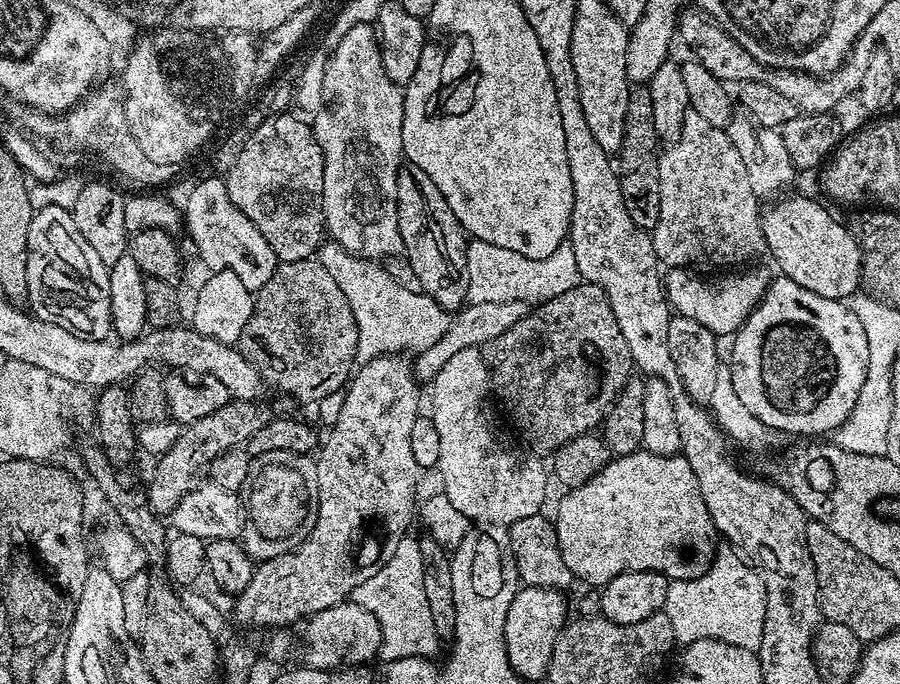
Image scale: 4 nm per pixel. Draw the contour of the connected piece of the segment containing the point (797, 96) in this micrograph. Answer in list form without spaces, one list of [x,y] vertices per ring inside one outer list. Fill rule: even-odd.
[[[699,10],[688,11],[681,11],[678,16],[679,39],[684,39],[685,46],[692,51],[689,53],[699,64],[706,66],[706,70],[714,74],[714,78],[729,85],[739,86],[747,80],[766,82],[766,86],[771,86],[786,98],[790,98],[800,112],[832,112],[851,92],[853,95],[859,89],[862,71],[859,63],[841,66],[827,76],[811,76],[808,72],[795,72],[789,68],[768,68],[758,63],[750,54],[746,54],[746,50],[742,50],[742,46],[738,46],[738,42],[734,42],[734,38],[730,38],[730,34],[726,34],[726,30],[722,30],[722,26],[706,13]]]

